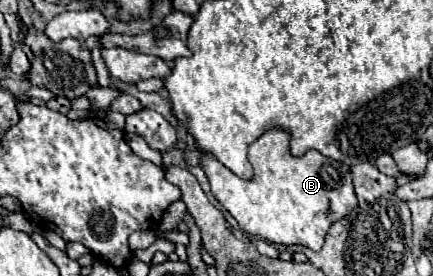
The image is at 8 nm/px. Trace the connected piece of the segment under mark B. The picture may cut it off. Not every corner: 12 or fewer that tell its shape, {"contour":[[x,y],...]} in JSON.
{"contour":[[274,126],[252,180],[200,152],[214,198],[272,244],[320,250],[358,200],[350,168]]}

